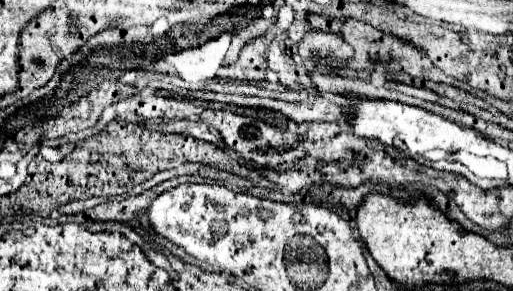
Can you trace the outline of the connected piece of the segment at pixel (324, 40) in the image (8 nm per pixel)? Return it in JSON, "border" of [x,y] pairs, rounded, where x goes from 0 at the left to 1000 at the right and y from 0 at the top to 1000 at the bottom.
{"border":[[[600,107],[596,127],[581,148],[581,162],[589,203],[608,203],[608,196],[686,203],[690,196],[690,168],[674,141],[635,107]]]}

